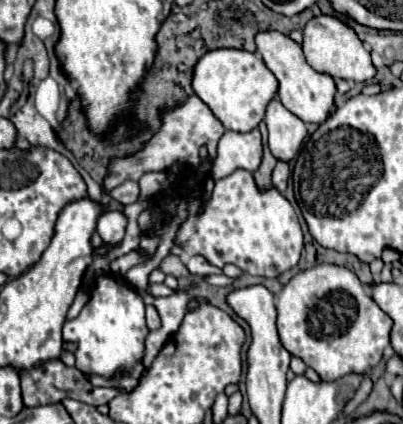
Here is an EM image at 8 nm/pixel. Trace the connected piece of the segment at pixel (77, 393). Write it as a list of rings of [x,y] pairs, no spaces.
[[[61,360],[47,362],[35,370],[23,370],[19,374],[21,378],[21,390],[23,390],[23,404],[25,406],[45,406],[45,404],[57,404],[65,398],[73,398],[91,406],[107,404],[111,398],[111,388],[95,388],[91,382],[77,370],[65,366]]]

